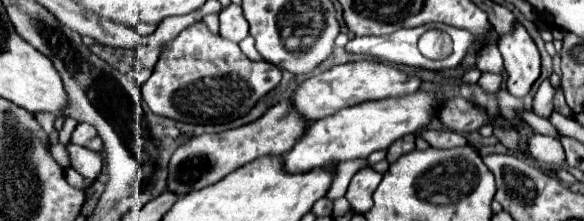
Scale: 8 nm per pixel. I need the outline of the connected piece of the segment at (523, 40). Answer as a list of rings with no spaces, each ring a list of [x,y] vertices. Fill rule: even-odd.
[[[518,24],[512,36],[500,36],[498,48],[508,72],[508,92],[516,98],[524,98],[540,76],[540,54],[534,40],[526,28]]]

